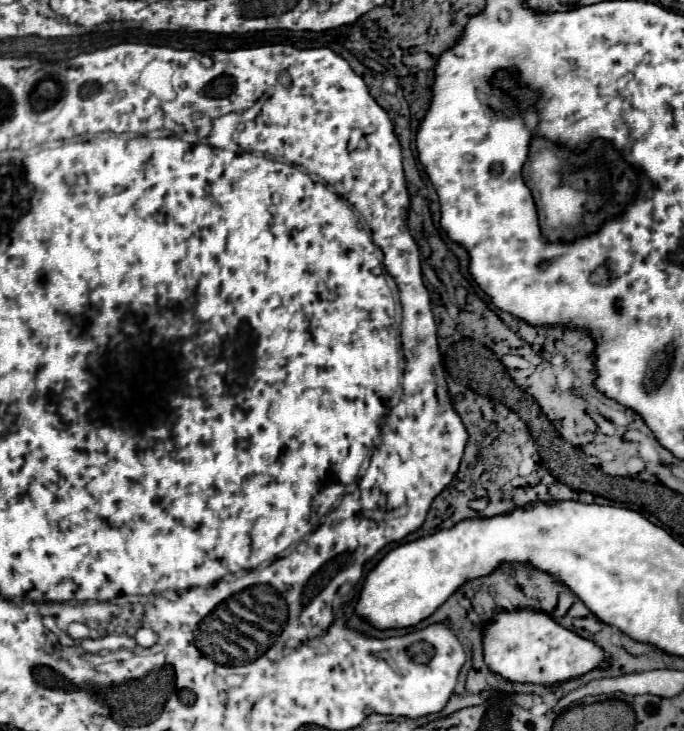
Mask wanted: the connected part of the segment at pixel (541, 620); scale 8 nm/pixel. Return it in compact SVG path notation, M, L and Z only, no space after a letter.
M502 611L498 623L486 631L486 663L508 681L552 685L588 673L594 667L606 667L604 651L588 639L560 627L542 611Z

